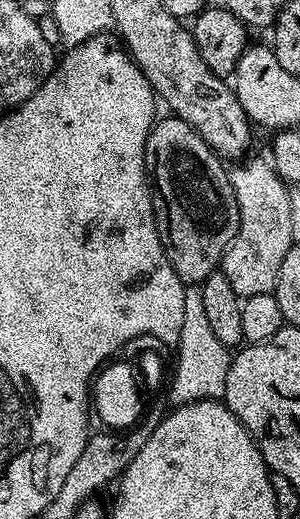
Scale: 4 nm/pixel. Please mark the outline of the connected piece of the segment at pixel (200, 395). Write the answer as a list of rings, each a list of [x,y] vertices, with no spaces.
[[[187,287],[184,294],[184,326],[176,345],[178,365],[174,368],[174,389],[170,392],[171,405],[191,404],[193,400],[222,400],[226,395],[226,379],[232,359],[231,349],[216,338],[212,325],[204,314],[201,287]]]

